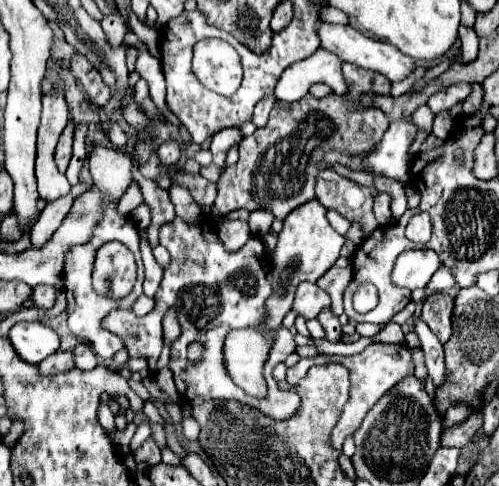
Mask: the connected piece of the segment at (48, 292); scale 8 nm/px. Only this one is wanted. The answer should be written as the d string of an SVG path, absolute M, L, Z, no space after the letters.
M36 286L34 288L34 304L38 308L52 308L56 300L56 288L54 286Z

